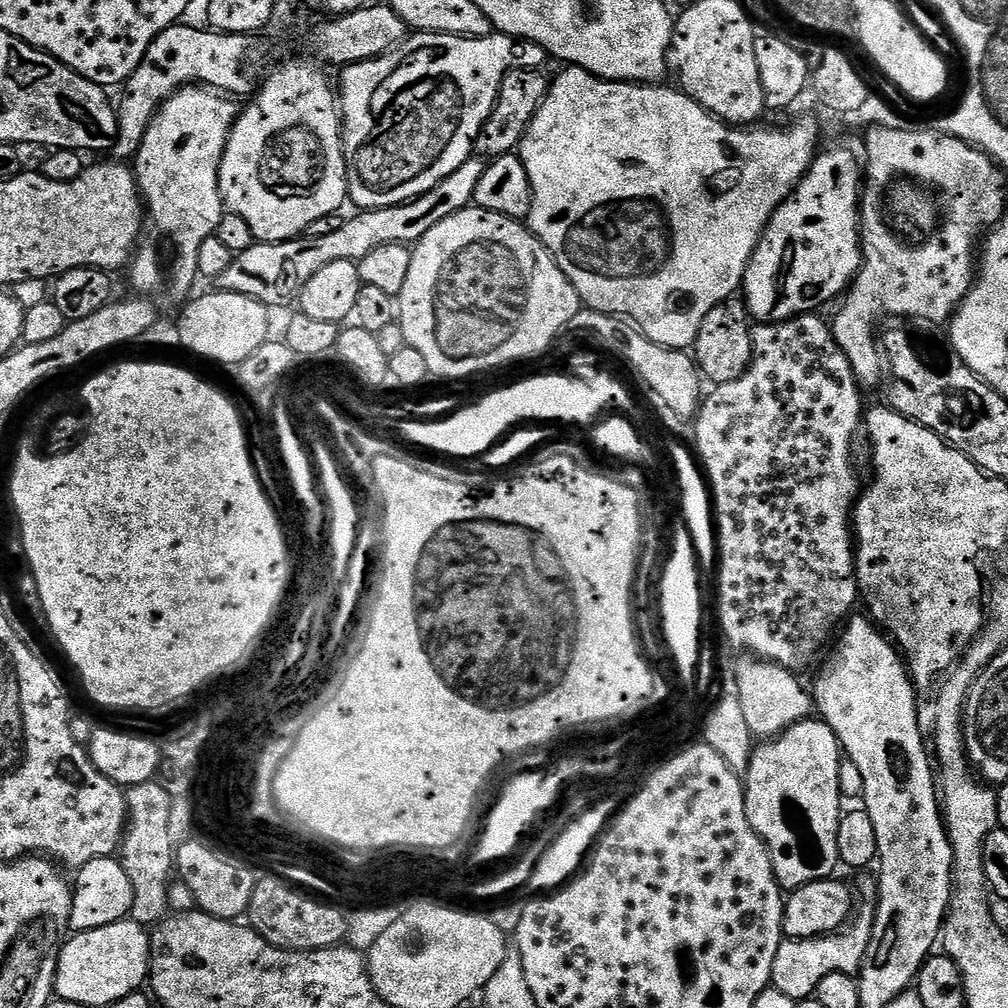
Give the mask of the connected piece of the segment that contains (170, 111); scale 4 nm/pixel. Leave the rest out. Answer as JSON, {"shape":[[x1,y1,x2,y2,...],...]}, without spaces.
{"shape":[[189,86,187,88,179,88,167,102,165,102,156,117,150,122,150,126,144,135,144,141,139,152,134,157,134,171,136,174,136,185,140,188,140,195,146,205,146,216,150,223,147,225,146,231,142,236,142,243,137,247,131,261,132,268,132,284,137,288,139,295,144,298,151,298,153,301,164,304,176,304,187,301,193,295,192,287,195,286,196,280,200,276,198,270,198,249,202,246,202,242,206,242,206,238,217,235,217,228,220,220,226,213,224,199,220,197,220,163,224,157,224,151,228,145,228,139,232,133,232,127,236,124,238,115,237,101,229,98,227,95,221,94,207,86]]}

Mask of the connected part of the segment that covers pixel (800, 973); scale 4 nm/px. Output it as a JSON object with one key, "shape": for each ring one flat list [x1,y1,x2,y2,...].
{"shape":[[871,903,864,904,861,908,859,905,854,919,839,932,827,936,814,936,810,940,781,943,778,954,774,958,771,987,782,990,782,994,799,1002,809,999,815,993,819,983,830,974,846,974,855,977,860,967,864,965,864,955,870,946,875,921,875,907]]}

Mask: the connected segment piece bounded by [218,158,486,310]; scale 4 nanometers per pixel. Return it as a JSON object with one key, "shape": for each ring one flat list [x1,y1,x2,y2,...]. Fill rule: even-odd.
{"shape":[[483,159,467,160,454,174,450,174,438,186,434,186,426,194,406,204,395,204,389,208,370,208,357,211,357,216,345,219,338,230,325,236,309,236,307,234,294,239,262,244,255,242,249,249,233,255,230,266,220,275,219,291,246,294,246,298,254,298,258,302,276,310,299,297,300,292,330,262,359,262,370,254,370,250,378,250,378,246,387,244,415,245,426,230,434,230,442,218,450,218,450,214,460,212,472,204,472,195,478,186,478,178,482,178,486,164]]}

